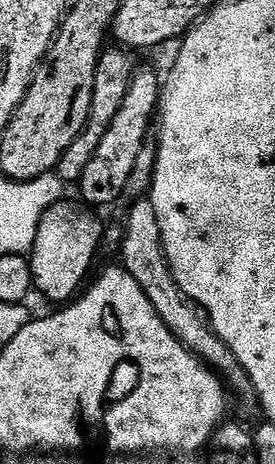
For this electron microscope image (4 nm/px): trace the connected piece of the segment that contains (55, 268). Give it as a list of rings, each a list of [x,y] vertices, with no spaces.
[[[58,203],[45,210],[29,254],[31,279],[37,293],[55,303],[67,303],[84,288],[87,272],[99,249],[99,225],[86,208]]]

